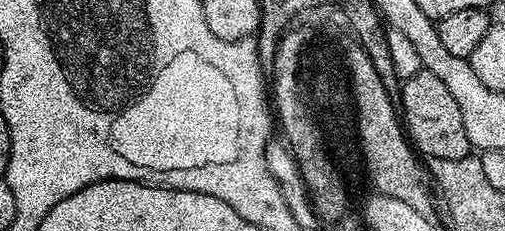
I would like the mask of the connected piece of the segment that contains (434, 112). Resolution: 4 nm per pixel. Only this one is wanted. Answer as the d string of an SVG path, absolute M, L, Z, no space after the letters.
M418 71L416 77L408 77L400 87L400 118L405 134L414 151L427 160L432 157L444 157L444 161L456 161L471 154L468 133L464 133L464 121L460 118L460 109L452 93L440 82L440 77Z

